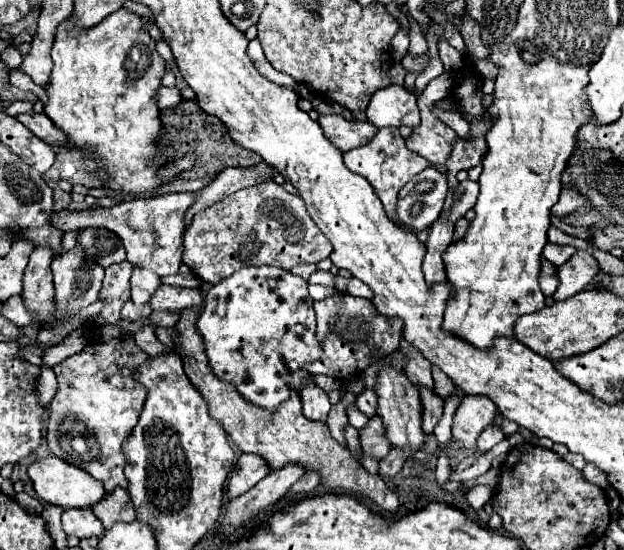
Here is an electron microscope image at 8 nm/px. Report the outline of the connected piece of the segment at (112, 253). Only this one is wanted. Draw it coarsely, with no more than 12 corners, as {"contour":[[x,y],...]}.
{"contour":[[104,227],[80,231],[78,243],[102,267],[126,259],[116,233]]}

